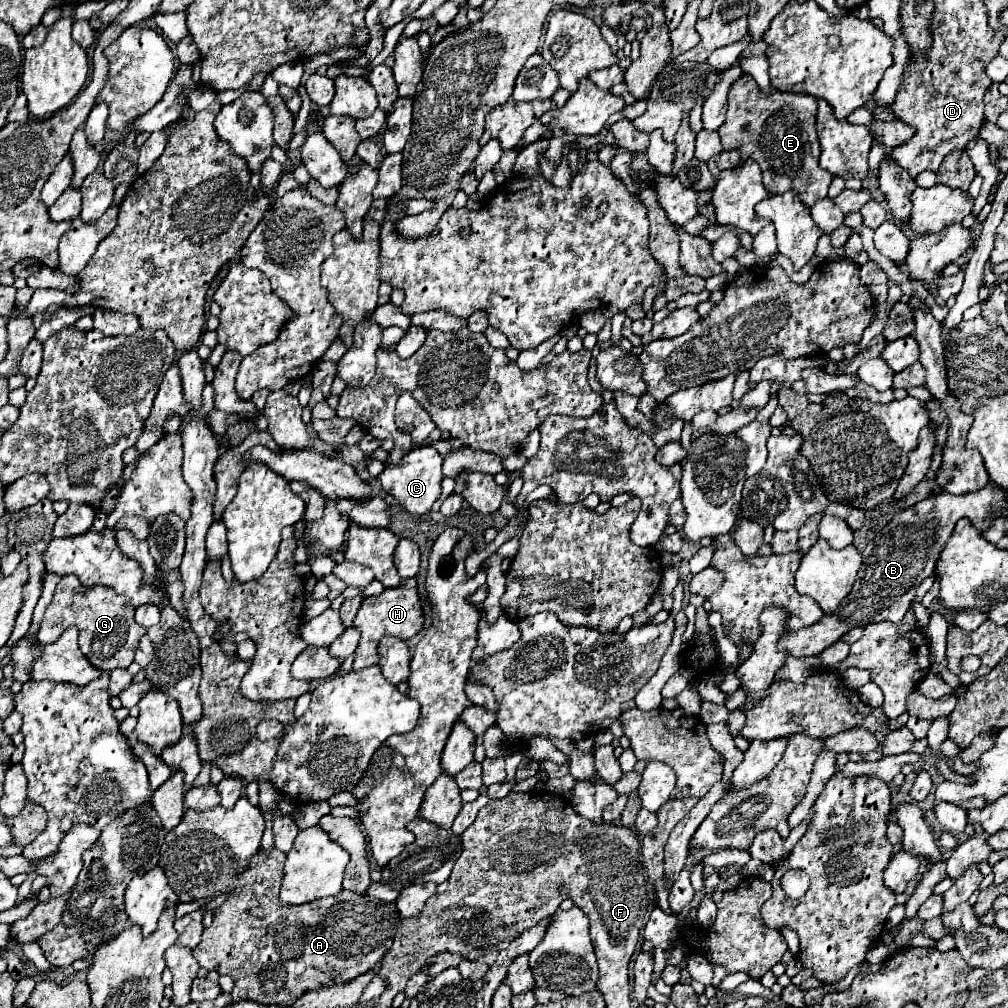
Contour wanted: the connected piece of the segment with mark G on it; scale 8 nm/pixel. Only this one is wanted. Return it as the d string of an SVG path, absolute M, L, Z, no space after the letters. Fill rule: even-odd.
M63 576L55 588L53 600L45 610L41 630L37 634L39 644L55 642L61 634L77 624L79 628L79 648L87 660L99 670L127 668L133 662L133 652L139 638L147 632L135 622L135 608L127 604L125 596L119 596L109 586L83 586L77 576Z

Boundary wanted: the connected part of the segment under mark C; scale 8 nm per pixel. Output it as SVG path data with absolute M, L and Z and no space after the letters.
M419 446L413 448L403 460L395 466L387 466L377 480L381 482L383 490L395 498L395 502L409 514L425 514L431 510L433 502L441 496L441 482L443 482L443 472L441 472L441 454L431 446Z

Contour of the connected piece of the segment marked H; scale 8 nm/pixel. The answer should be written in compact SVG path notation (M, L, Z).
M413 578L403 580L401 586L397 586L397 588L387 588L379 596L365 598L355 620L353 620L353 628L361 632L361 640L355 650L355 660L353 660L353 672L359 672L363 668L377 664L377 660L379 660L377 644L381 638L395 636L399 640L409 640L423 628L423 612L421 612L415 580Z

